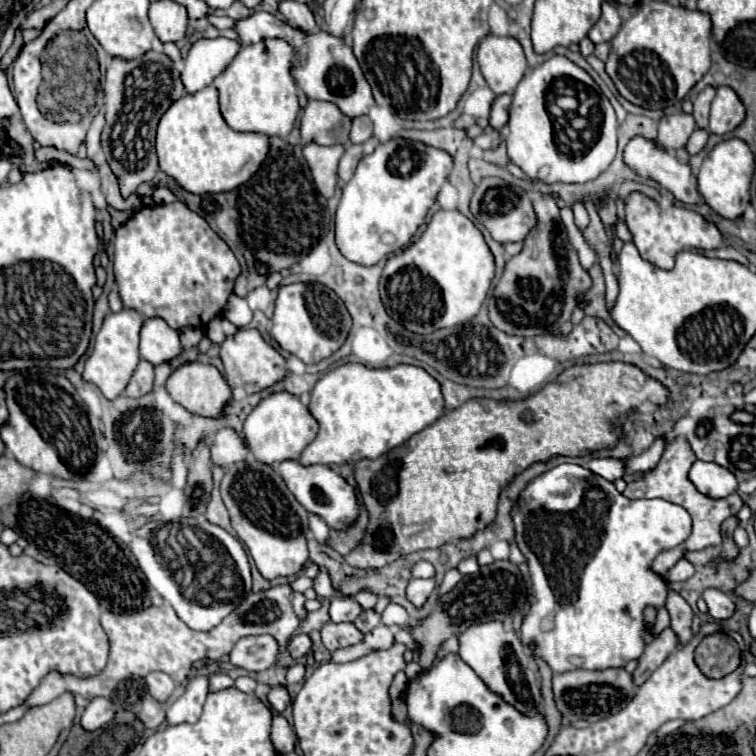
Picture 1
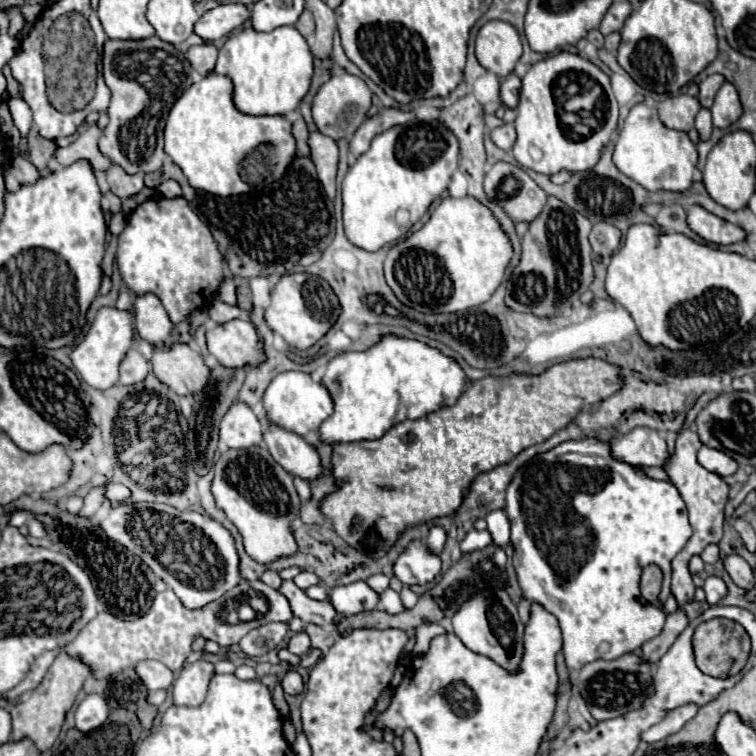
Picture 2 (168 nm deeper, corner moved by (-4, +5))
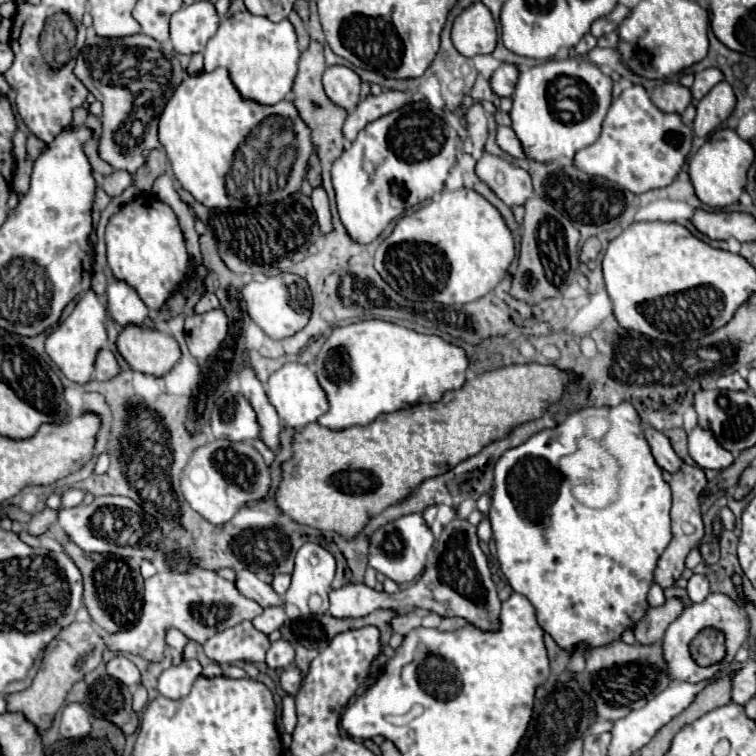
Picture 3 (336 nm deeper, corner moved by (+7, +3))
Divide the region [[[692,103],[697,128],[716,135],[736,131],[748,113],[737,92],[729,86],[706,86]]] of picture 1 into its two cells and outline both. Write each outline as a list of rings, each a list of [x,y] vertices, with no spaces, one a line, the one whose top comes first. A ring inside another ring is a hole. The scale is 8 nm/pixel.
[[[706,86],[692,101],[692,117],[695,119],[695,125],[701,130],[707,130],[710,118],[711,101],[716,96],[716,87]]]
[[[729,86],[716,87],[716,96],[711,101],[708,131],[724,135],[736,131],[745,120],[745,104],[737,92]]]

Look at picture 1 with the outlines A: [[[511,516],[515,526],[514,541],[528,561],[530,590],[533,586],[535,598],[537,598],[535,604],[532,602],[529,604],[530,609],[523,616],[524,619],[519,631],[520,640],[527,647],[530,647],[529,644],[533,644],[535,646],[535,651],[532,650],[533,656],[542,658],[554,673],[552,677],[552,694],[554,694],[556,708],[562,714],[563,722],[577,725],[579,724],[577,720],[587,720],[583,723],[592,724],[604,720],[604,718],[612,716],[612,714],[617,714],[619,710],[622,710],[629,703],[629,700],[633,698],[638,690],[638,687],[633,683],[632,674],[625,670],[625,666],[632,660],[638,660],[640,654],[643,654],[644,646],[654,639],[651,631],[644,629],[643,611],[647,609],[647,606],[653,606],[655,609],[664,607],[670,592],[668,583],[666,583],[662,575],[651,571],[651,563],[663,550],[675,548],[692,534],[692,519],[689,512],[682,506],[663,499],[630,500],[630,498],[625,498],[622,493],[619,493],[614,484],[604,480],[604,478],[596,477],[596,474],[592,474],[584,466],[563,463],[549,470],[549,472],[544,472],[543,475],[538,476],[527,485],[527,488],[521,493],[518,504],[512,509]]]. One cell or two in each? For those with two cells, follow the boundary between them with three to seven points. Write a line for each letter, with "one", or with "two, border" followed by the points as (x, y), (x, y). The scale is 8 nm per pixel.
A: two, border (624, 669), (589, 670), (580, 668), (554, 673)

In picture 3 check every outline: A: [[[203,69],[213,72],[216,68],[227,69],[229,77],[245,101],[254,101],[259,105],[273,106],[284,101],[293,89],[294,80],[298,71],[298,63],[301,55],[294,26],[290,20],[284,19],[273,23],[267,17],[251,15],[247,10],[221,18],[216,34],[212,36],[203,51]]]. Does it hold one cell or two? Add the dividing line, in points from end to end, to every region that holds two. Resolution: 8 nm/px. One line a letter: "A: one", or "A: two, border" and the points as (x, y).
A: one

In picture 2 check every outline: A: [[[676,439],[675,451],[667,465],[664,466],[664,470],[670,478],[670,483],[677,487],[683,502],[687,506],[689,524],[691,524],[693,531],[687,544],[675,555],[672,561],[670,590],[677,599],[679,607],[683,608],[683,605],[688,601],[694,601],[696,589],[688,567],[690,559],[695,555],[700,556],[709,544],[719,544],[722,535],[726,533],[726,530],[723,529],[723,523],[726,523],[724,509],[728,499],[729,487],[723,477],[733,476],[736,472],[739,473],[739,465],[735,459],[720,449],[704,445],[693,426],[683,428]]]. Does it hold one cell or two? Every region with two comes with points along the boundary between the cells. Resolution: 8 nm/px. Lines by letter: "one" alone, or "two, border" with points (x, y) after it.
A: two, border (703, 443), (697, 451), (696, 459), (722, 478)

